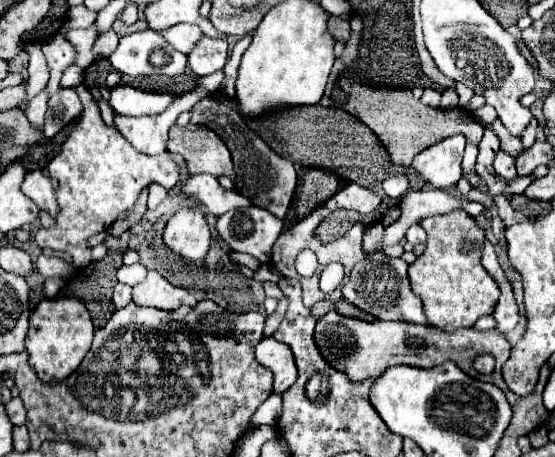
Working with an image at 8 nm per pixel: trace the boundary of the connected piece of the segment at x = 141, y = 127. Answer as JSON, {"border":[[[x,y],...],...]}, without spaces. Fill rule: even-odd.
{"border":[[[218,70],[218,72],[210,74],[210,76],[204,76],[192,92],[186,92],[186,94],[182,94],[180,98],[176,98],[162,114],[154,114],[154,116],[138,116],[138,118],[132,118],[132,116],[116,116],[116,118],[114,118],[114,124],[116,124],[118,132],[120,132],[120,134],[122,134],[122,136],[124,136],[138,152],[144,152],[144,154],[150,154],[150,156],[162,154],[162,152],[166,152],[168,130],[170,130],[170,126],[174,124],[174,120],[178,118],[178,114],[190,110],[202,96],[214,94],[214,92],[220,88],[222,80],[224,80],[224,72]]]}

